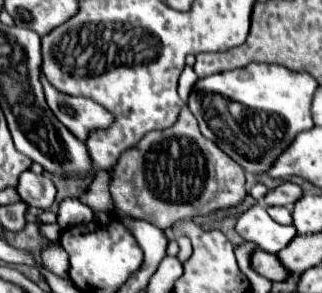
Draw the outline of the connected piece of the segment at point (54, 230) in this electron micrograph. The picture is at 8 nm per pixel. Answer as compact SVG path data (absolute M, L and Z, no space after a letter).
M55 223L55 225L41 225L39 227L39 235L45 237L47 241L57 241L59 235L61 235L61 227Z

